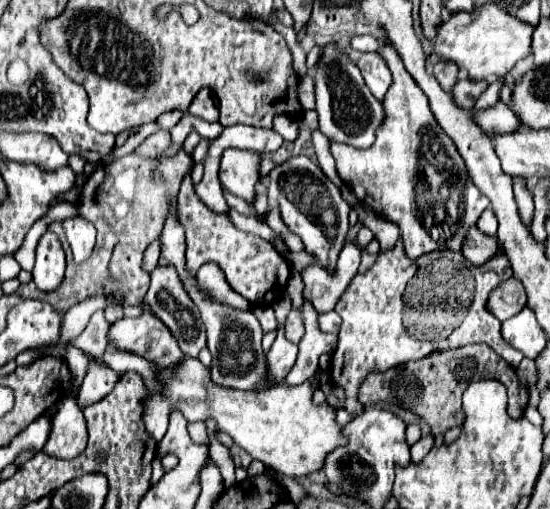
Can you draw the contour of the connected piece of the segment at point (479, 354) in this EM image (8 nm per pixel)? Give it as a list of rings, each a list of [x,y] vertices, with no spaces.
[[[470,344],[456,350],[444,350],[430,354],[422,360],[394,366],[386,372],[368,374],[364,384],[360,386],[360,402],[364,406],[374,402],[394,402],[404,410],[414,412],[430,426],[434,436],[444,436],[450,428],[460,426],[464,422],[462,412],[462,394],[470,382],[480,378],[496,378],[508,388],[508,414],[512,418],[522,418],[524,408],[528,404],[528,388],[522,386],[516,378],[516,370],[508,366],[492,348],[486,344]]]

